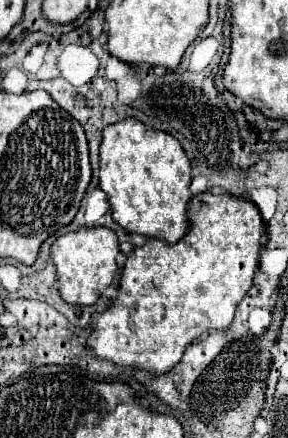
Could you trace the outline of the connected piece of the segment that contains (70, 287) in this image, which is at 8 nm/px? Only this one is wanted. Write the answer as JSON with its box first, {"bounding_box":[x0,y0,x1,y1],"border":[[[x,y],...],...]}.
{"bounding_box":[50,226,118,304],"border":[[[92,226],[92,228],[80,228],[76,232],[62,234],[54,240],[50,246],[52,262],[58,270],[58,284],[60,284],[60,296],[70,304],[94,304],[94,300],[100,298],[100,294],[112,284],[118,272],[118,238],[110,228],[104,226]]]}

